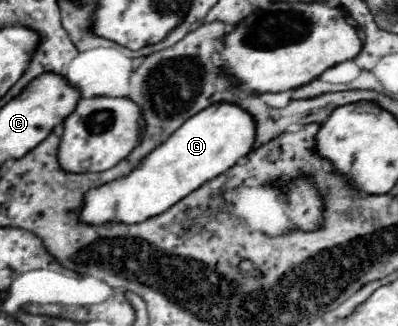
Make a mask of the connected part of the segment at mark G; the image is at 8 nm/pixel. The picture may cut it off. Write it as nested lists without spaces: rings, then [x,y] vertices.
[[[214,103],[190,117],[166,143],[158,145],[146,159],[142,159],[140,167],[130,175],[98,189],[90,189],[80,219],[84,223],[102,225],[108,221],[140,223],[148,217],[160,215],[202,183],[236,165],[252,151],[254,141],[256,121],[246,109],[236,103]]]

